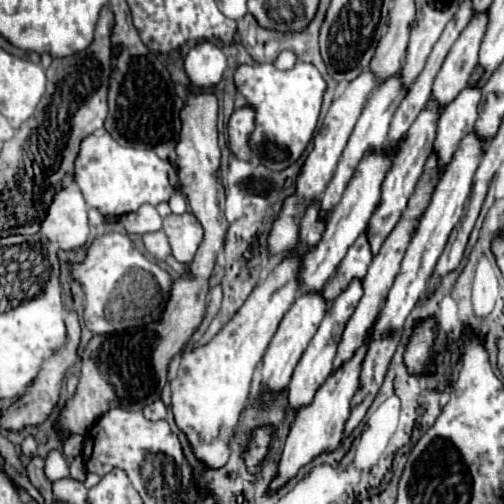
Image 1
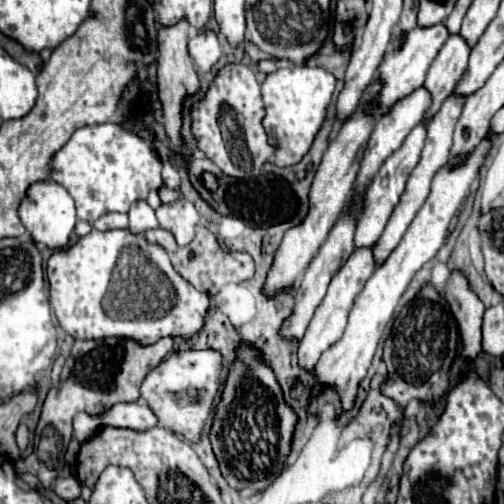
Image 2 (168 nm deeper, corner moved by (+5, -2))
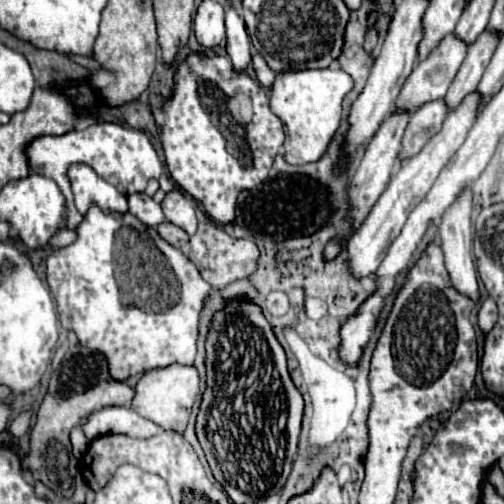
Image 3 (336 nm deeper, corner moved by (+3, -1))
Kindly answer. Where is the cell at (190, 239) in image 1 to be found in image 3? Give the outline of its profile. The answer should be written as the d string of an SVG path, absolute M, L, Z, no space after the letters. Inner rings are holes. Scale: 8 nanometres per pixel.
M171 190L165 194L161 202L163 214L169 222L183 228L187 234L195 234L197 230L197 216L195 216L195 202L187 198L181 190Z

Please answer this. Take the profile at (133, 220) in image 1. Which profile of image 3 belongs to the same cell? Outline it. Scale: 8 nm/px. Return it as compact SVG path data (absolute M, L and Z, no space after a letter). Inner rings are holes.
M145 192L129 194L127 202L129 202L129 212L135 214L143 224L147 224L147 226L159 226L161 222L165 222L161 206L157 202L153 202L153 198L147 196Z

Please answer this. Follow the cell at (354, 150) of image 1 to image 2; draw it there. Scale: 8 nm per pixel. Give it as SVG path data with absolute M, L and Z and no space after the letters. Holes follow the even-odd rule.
M435 25L435 27L427 27L427 29L415 27L413 31L409 31L405 35L401 47L393 47L385 53L385 59L377 69L377 81L381 83L381 89L377 91L377 95L373 99L363 103L363 111L375 119L381 115L387 115L393 109L393 103L397 103L397 99L405 99L405 95L411 95L417 87L421 87L429 65L437 57L439 49L443 47L447 37L449 37L449 33L443 25Z

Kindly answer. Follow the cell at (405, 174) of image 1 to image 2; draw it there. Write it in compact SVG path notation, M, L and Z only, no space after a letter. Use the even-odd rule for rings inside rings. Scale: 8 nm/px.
M451 35L441 47L435 61L431 63L423 83L423 87L431 93L431 107L429 111L425 111L425 117L423 117L425 125L429 125L429 119L433 119L433 115L437 113L437 107L441 107L441 103L453 93L455 83L459 81L459 77L467 67L469 53L471 49L467 47L467 43L459 35Z

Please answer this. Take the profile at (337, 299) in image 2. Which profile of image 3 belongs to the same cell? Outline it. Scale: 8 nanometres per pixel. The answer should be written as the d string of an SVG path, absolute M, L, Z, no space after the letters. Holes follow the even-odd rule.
M479 92L467 94L467 98L463 98L463 102L455 110L449 112L449 116L443 122L441 130L423 146L423 150L419 154L407 158L401 164L401 168L391 178L389 186L385 188L385 192L381 194L381 198L377 200L377 204L373 206L369 216L361 222L361 226L357 228L353 238L349 240L349 264L351 264L353 276L365 278L365 276L373 274L379 268L381 260L385 258L391 242L399 236L399 232L401 232L407 216L411 214L411 210L419 202L423 202L423 198L427 196L427 190L433 186L433 182L439 176L439 172L443 170L443 166L449 162L449 158L465 142L465 136L467 136L469 128L473 126L481 104L483 104L483 96Z

